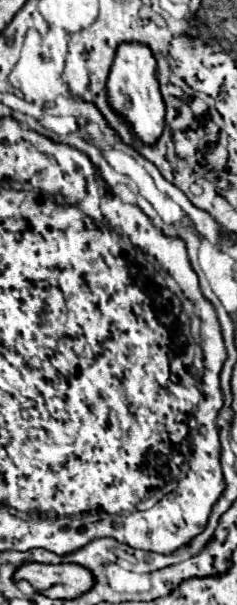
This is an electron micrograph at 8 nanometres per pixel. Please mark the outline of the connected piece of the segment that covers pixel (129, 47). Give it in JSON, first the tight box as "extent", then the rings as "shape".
{"extent":[107,42,165,144],"shape":[[[123,42],[117,52],[111,66],[111,74],[107,80],[107,92],[111,106],[125,116],[125,120],[133,126],[135,134],[141,142],[153,144],[161,132],[163,132],[163,120],[165,120],[165,104],[159,90],[157,80],[157,60],[147,44],[141,42]]]}

